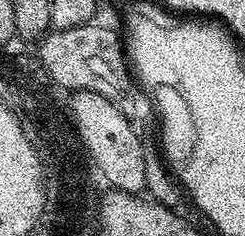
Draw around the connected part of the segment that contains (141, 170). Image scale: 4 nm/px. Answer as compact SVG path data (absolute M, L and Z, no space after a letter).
M82 90L73 92L72 108L79 117L81 133L88 143L88 147L95 154L100 168L116 185L125 189L136 189L140 182L146 179L145 152L146 145L140 142L137 126L131 125L126 117L114 107L109 100L104 99L98 93Z

